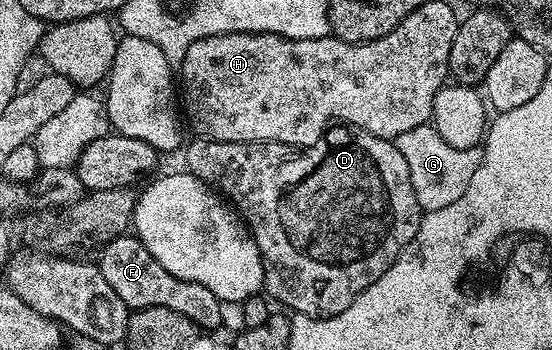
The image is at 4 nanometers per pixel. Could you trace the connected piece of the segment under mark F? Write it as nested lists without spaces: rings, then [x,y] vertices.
[[[136,234],[116,235],[110,243],[104,244],[100,251],[99,266],[103,277],[130,309],[139,307],[175,309],[175,313],[183,313],[183,317],[190,319],[198,329],[205,330],[206,327],[209,330],[206,332],[213,333],[216,332],[213,330],[221,327],[219,317],[221,299],[215,297],[211,289],[203,289],[203,285],[195,285],[195,281],[183,281],[167,273],[167,269],[163,269],[163,265],[159,265],[159,261],[155,261],[155,257],[147,253],[143,241],[138,239]]]

